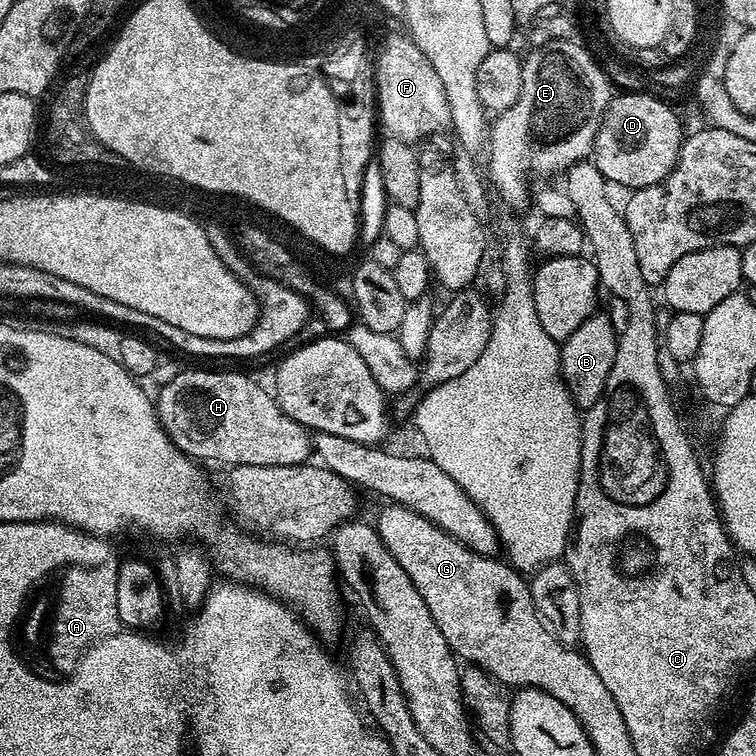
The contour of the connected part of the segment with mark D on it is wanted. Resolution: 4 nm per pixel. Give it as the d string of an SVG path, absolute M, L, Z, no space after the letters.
M644 90L628 92L625 96L613 95L598 126L598 134L594 138L590 157L609 185L621 184L622 187L628 188L627 190L635 190L662 182L672 173L672 167L680 157L682 135L680 136L680 120L676 117L675 110L668 104L671 103L667 99L653 96Z

